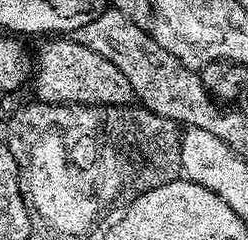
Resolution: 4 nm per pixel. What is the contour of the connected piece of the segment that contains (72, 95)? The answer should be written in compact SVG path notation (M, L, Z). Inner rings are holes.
M67 36L47 40L39 50L39 59L33 62L35 94L43 104L80 104L84 106L129 106L136 101L125 72L105 56ZM56 41L56 42L51 42Z

